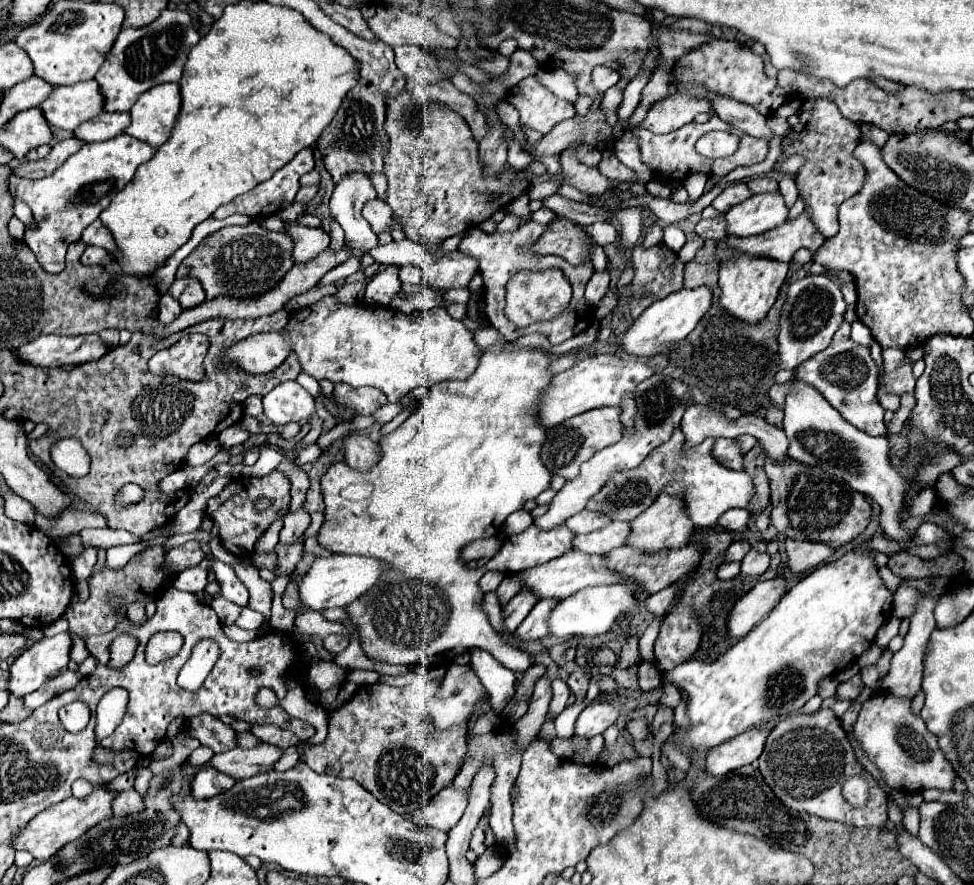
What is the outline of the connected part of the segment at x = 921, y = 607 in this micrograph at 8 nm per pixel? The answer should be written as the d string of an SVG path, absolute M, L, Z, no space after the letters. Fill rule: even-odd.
M922 594L922 600L918 602L916 612L910 618L910 630L904 638L904 646L900 648L900 652L896 652L892 656L892 666L890 666L890 672L882 680L882 688L888 690L896 698L914 698L920 692L920 680L922 680L922 670L924 670L924 664L922 664L924 662L924 650L926 650L926 642L928 642L932 630L936 628L934 614L932 614L936 602L938 602L938 598L930 598L930 596Z

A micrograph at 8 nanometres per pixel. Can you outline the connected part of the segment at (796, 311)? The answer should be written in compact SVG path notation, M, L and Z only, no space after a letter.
M808 274L802 280L792 282L788 286L786 302L780 314L780 334L778 334L780 368L794 370L804 360L828 348L832 336L844 322L844 312L846 312L846 302L842 298L840 284L828 274L820 274L820 276Z

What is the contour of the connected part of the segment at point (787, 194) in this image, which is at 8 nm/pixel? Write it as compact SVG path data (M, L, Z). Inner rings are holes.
M784 176L784 178L780 180L780 194L782 194L784 204L786 204L788 208L796 202L798 190L796 190L796 184L794 184L794 178L792 178L792 176Z

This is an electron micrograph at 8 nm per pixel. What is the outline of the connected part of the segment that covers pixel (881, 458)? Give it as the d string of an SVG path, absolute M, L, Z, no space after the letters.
M794 380L790 392L784 398L784 422L782 428L788 436L788 456L804 462L808 466L818 466L824 472L830 472L832 476L848 482L854 490L862 492L864 496L878 502L882 508L880 524L888 538L896 540L900 546L910 548L914 546L912 534L908 534L900 524L900 512L902 502L908 490L908 482L892 468L890 456L888 456L888 440L886 436L870 436L856 426L850 426L838 410L834 410L818 390L814 390L810 384L802 380Z

